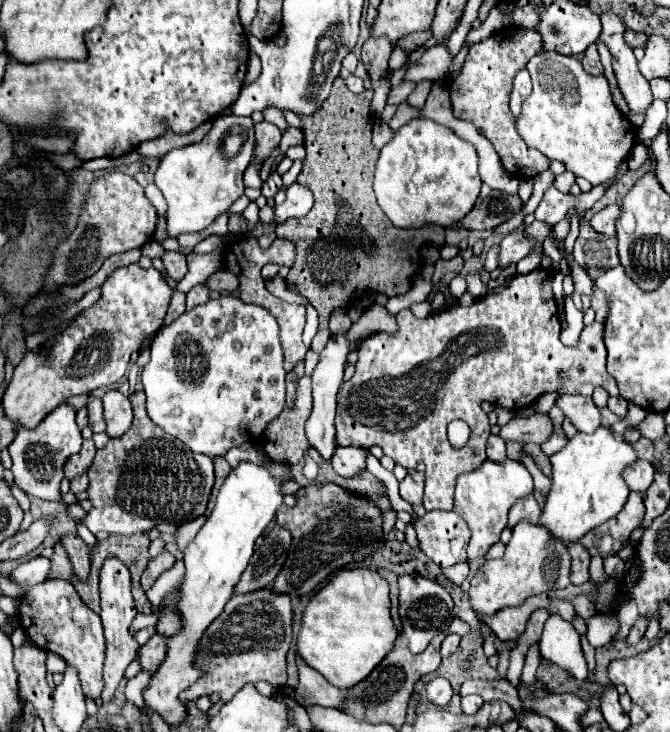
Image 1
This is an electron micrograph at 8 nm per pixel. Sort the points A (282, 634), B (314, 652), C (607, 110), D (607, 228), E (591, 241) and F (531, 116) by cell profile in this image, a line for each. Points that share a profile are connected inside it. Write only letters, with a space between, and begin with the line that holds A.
A
B
C F
D
E

